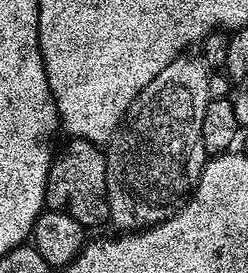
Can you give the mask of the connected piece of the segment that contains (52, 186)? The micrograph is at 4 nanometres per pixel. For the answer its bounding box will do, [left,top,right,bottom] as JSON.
[46,139,110,229]

